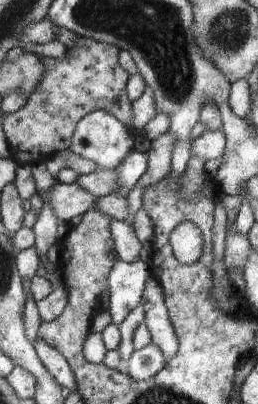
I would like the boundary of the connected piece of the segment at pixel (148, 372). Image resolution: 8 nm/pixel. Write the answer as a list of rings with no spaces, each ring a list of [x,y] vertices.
[[[149,343],[131,355],[124,364],[124,371],[135,382],[139,382],[160,373],[166,367],[166,363],[161,349],[155,343]]]

